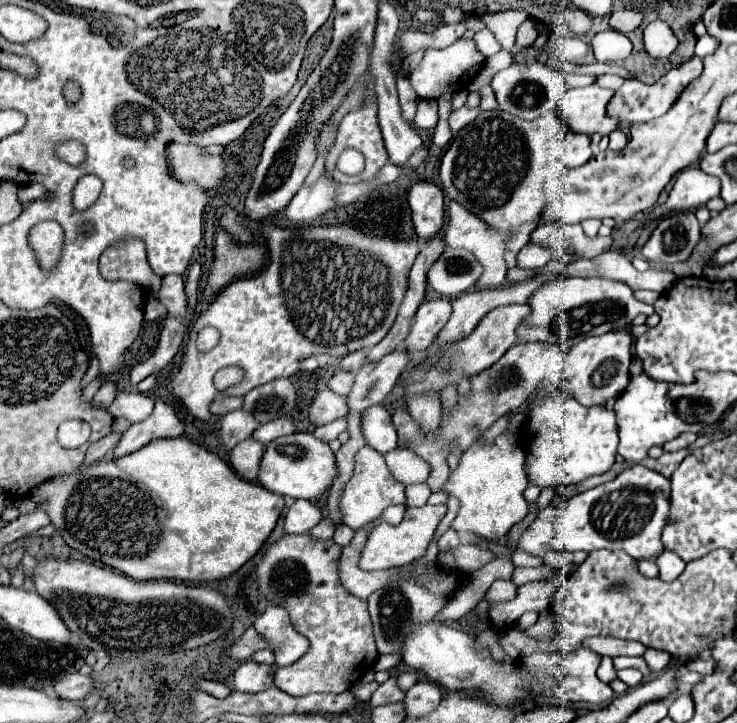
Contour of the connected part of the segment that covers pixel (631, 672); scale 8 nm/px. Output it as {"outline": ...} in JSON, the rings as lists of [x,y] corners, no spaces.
{"outline":[[[621,669],[617,675],[619,675],[619,679],[621,679],[623,683],[627,683],[629,687],[637,687],[637,685],[643,681],[641,671],[637,671],[637,669]]]}

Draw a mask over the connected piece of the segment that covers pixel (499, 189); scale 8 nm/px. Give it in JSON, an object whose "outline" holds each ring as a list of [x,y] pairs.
{"outline":[[[501,109],[497,111],[483,111],[475,121],[465,125],[451,141],[447,153],[443,155],[441,161],[441,183],[445,195],[449,195],[453,201],[463,205],[467,211],[483,219],[489,227],[495,231],[505,231],[511,233],[511,237],[505,243],[505,263],[507,269],[515,267],[515,255],[529,243],[531,233],[541,221],[543,207],[547,203],[543,183],[549,177],[561,177],[565,171],[573,167],[581,167],[589,161],[591,157],[591,139],[589,135],[579,135],[561,123],[561,119],[554,109],[543,113],[539,119],[517,119],[511,113],[505,113]]]}

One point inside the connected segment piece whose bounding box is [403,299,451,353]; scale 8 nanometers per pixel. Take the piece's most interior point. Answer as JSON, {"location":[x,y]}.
{"location":[431,316]}

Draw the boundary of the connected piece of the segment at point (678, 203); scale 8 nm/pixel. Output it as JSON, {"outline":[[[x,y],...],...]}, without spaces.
{"outline":[[[687,167],[677,175],[675,185],[669,191],[667,203],[659,205],[653,211],[651,219],[659,219],[665,213],[673,213],[679,209],[697,209],[699,205],[707,203],[711,197],[717,195],[719,195],[719,185],[715,177],[701,173],[701,169],[697,167]]]}

